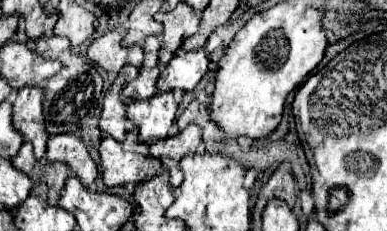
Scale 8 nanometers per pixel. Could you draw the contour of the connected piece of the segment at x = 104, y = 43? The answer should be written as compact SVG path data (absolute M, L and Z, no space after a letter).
M120 27L94 39L88 47L88 59L100 65L108 73L118 73L126 63L140 67L144 59L142 47L140 45L124 47L122 45L124 35L126 35L126 29Z

